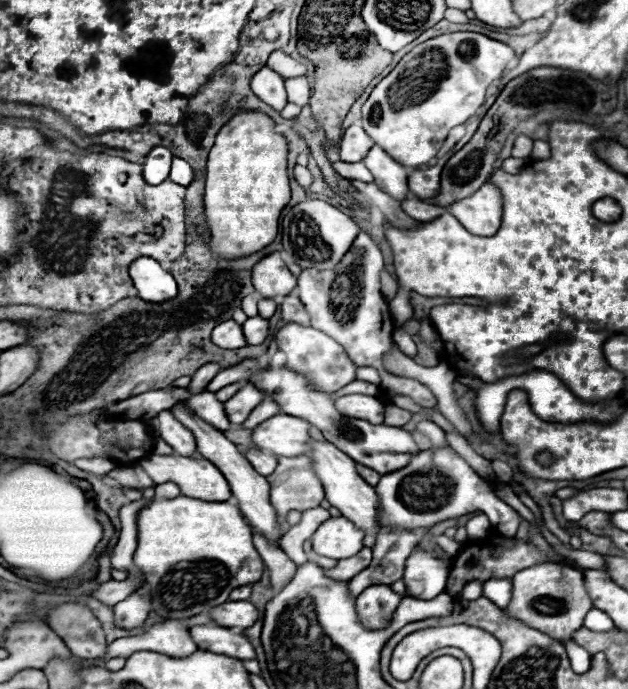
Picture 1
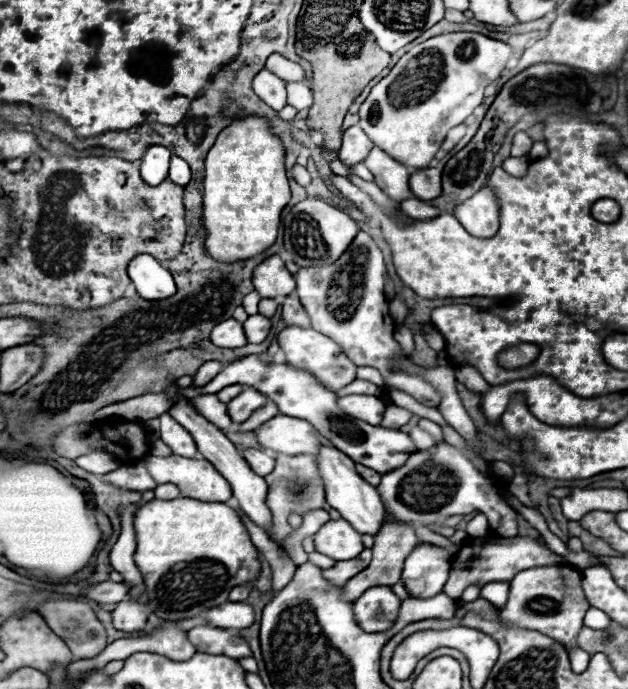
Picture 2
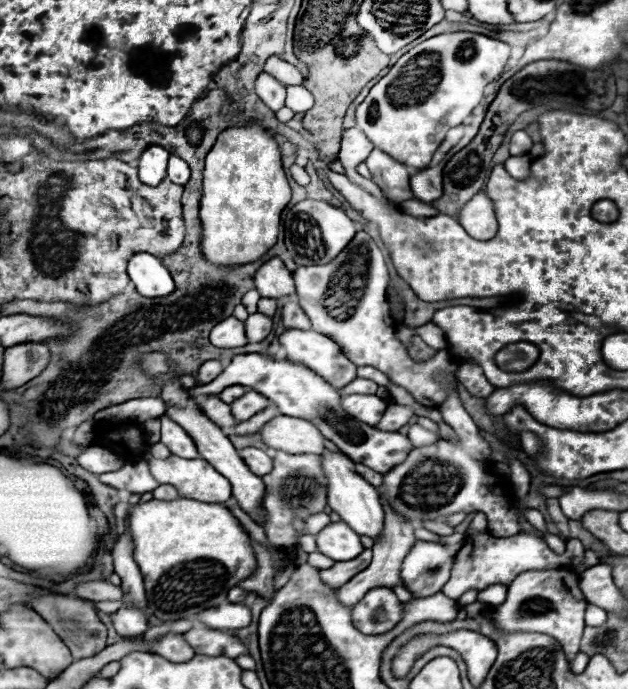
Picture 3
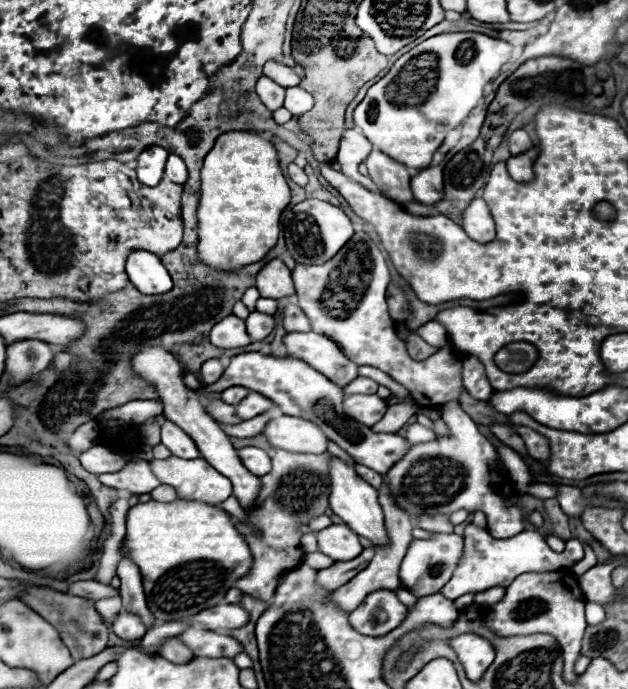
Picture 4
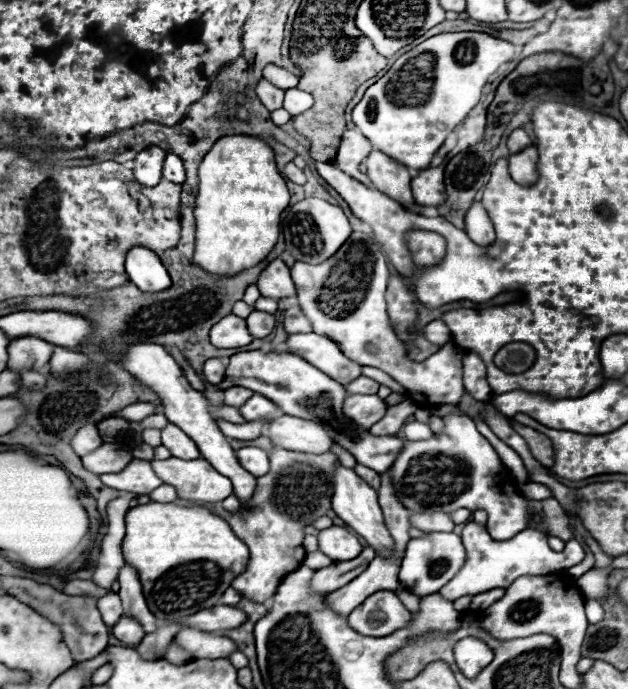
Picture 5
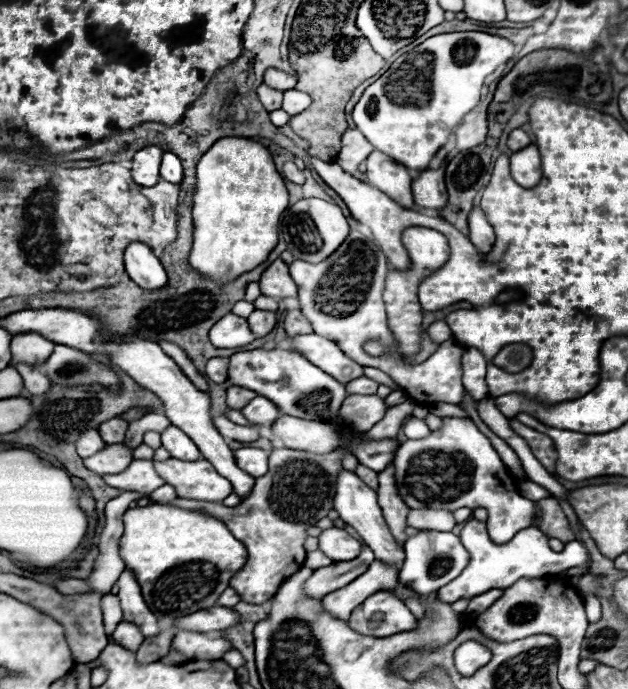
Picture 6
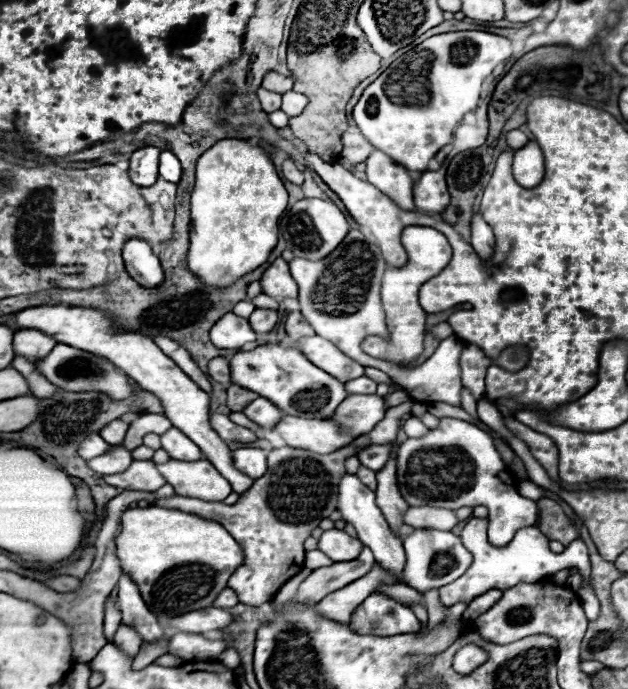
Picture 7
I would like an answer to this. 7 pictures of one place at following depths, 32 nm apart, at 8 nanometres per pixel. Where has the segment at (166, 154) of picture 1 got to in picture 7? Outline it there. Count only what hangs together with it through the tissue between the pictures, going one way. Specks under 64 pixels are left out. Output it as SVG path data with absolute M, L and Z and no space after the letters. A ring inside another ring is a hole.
M146 146L132 154L130 158L130 178L138 186L152 186L158 180L158 160L160 148Z

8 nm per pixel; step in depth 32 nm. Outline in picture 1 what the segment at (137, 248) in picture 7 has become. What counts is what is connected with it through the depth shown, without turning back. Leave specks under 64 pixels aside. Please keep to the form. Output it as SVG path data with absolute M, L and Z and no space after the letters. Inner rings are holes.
M142 256L134 260L134 264L130 266L130 276L138 290L138 296L146 302L160 304L164 300L172 300L172 296L178 294L174 276L164 270L154 258Z

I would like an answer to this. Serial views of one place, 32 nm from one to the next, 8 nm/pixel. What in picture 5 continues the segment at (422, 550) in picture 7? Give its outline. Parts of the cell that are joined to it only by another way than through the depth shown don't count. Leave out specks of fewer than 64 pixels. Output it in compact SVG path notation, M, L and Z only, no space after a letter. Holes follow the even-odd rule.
M430 532L424 538L412 538L406 548L406 556L402 558L400 568L400 584L416 596L426 596L438 592L444 584L450 582L454 572L464 564L466 552L462 546L462 538L454 532Z

